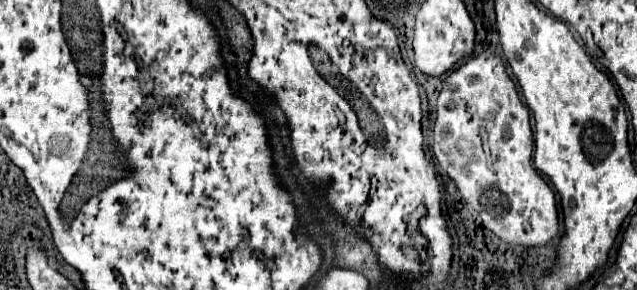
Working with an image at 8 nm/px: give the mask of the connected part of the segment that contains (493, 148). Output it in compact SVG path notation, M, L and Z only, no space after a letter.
M483 51L477 57L471 57L467 63L463 63L445 79L437 99L437 119L435 119L433 131L435 131L433 153L441 169L455 181L465 201L479 211L483 225L489 231L493 231L505 243L523 245L523 247L545 247L551 239L557 237L559 215L557 215L553 191L531 163L533 133L529 123L529 111L521 103L515 83L511 81L503 61L495 53Z

